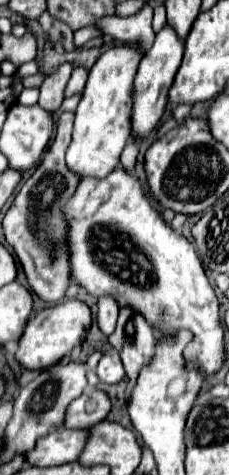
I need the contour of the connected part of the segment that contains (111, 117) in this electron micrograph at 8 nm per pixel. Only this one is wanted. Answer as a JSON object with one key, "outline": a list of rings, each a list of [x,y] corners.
{"outline":[[[119,44],[99,56],[89,72],[81,102],[75,110],[73,140],[67,148],[67,168],[81,178],[105,178],[119,166],[121,152],[131,136],[131,86],[143,58],[139,48]]]}

